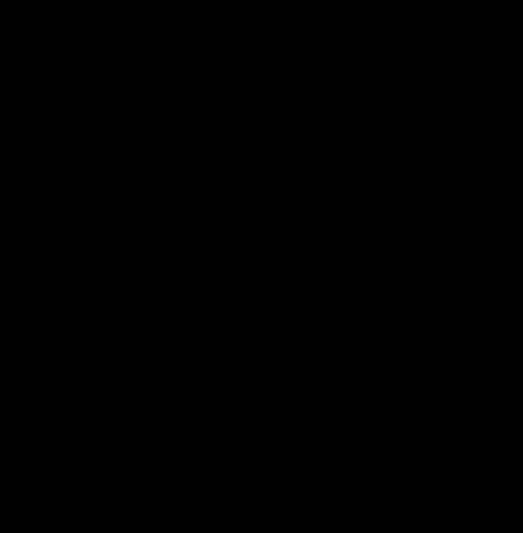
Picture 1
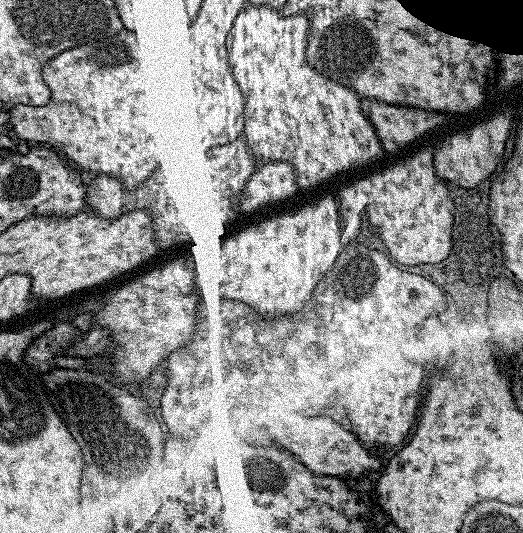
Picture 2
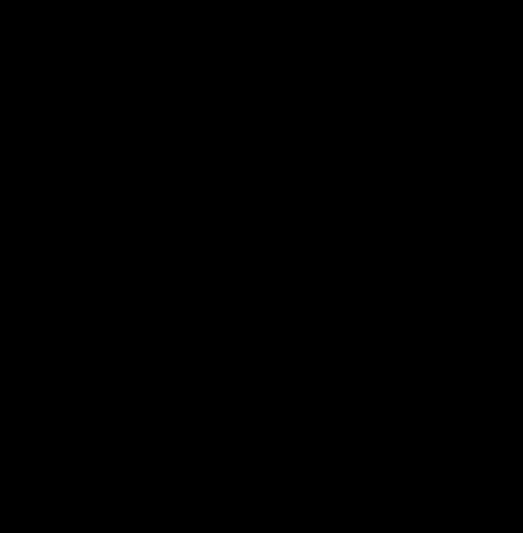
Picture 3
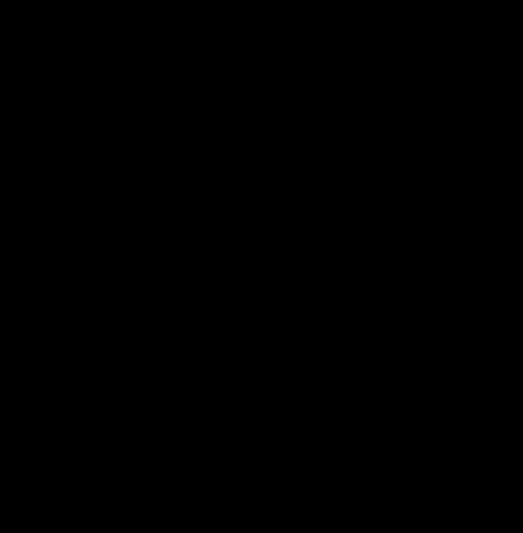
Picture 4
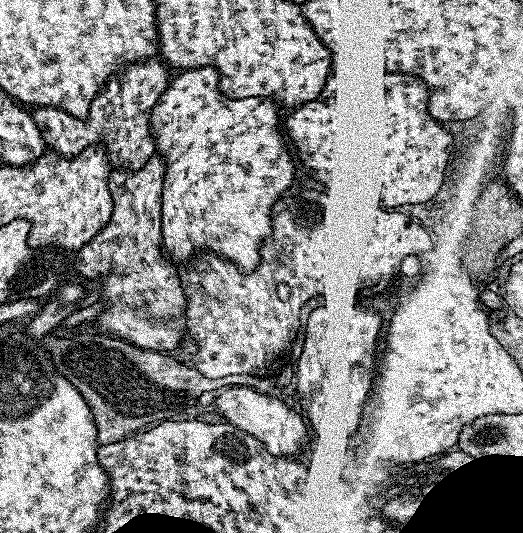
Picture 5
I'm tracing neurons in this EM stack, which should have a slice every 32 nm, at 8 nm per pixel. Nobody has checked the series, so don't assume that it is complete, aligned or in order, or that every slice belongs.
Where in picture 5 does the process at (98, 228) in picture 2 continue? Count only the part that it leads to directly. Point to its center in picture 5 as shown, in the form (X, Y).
(71, 203)

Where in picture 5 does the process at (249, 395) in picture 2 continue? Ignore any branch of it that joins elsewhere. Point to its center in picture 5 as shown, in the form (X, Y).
(241, 327)

